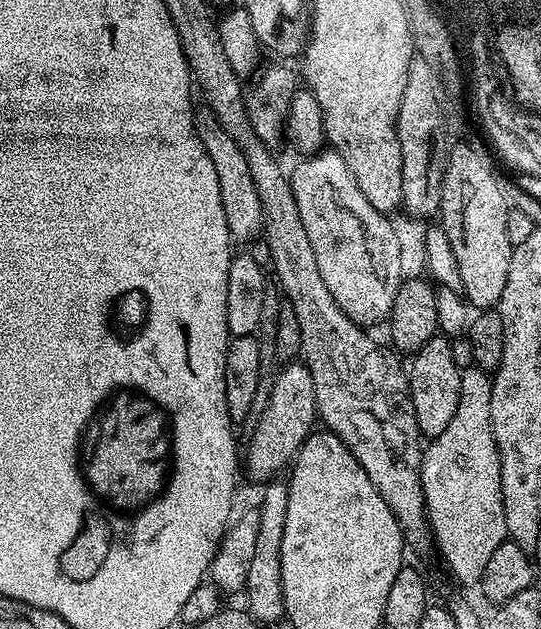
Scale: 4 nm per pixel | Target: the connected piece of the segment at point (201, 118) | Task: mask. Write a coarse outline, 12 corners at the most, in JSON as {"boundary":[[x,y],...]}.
{"boundary":[[196,109],[195,131],[221,184],[232,239],[264,233],[249,160],[212,110]]}

